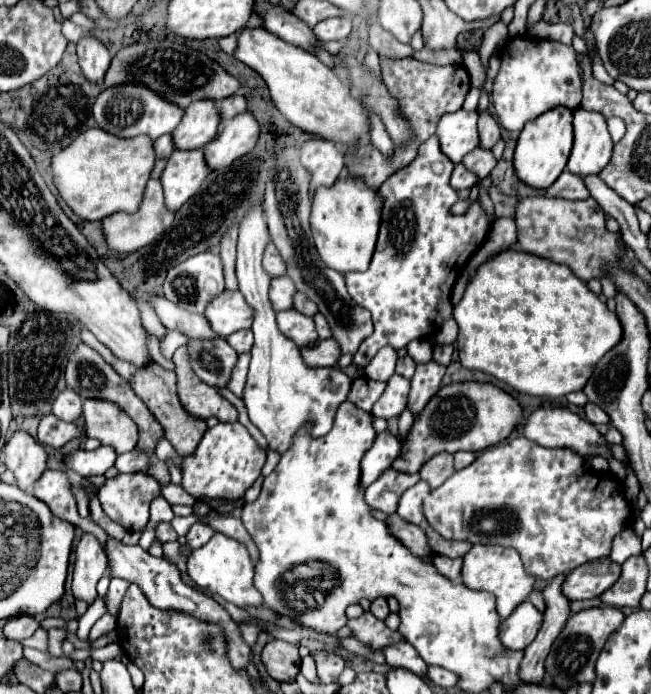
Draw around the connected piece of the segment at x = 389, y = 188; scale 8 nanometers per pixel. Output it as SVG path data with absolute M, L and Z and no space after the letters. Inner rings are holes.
M431 136L419 148L417 158L389 176L377 190L381 200L381 226L371 266L365 272L345 274L349 294L359 306L371 312L375 324L375 332L363 340L353 356L357 366L365 368L383 346L399 350L411 340L431 338L443 322L451 318L451 292L459 278L459 256L463 254L465 266L489 232L485 212L483 220L451 214L451 206L457 202L449 186L453 166L455 164L441 154L437 136Z

